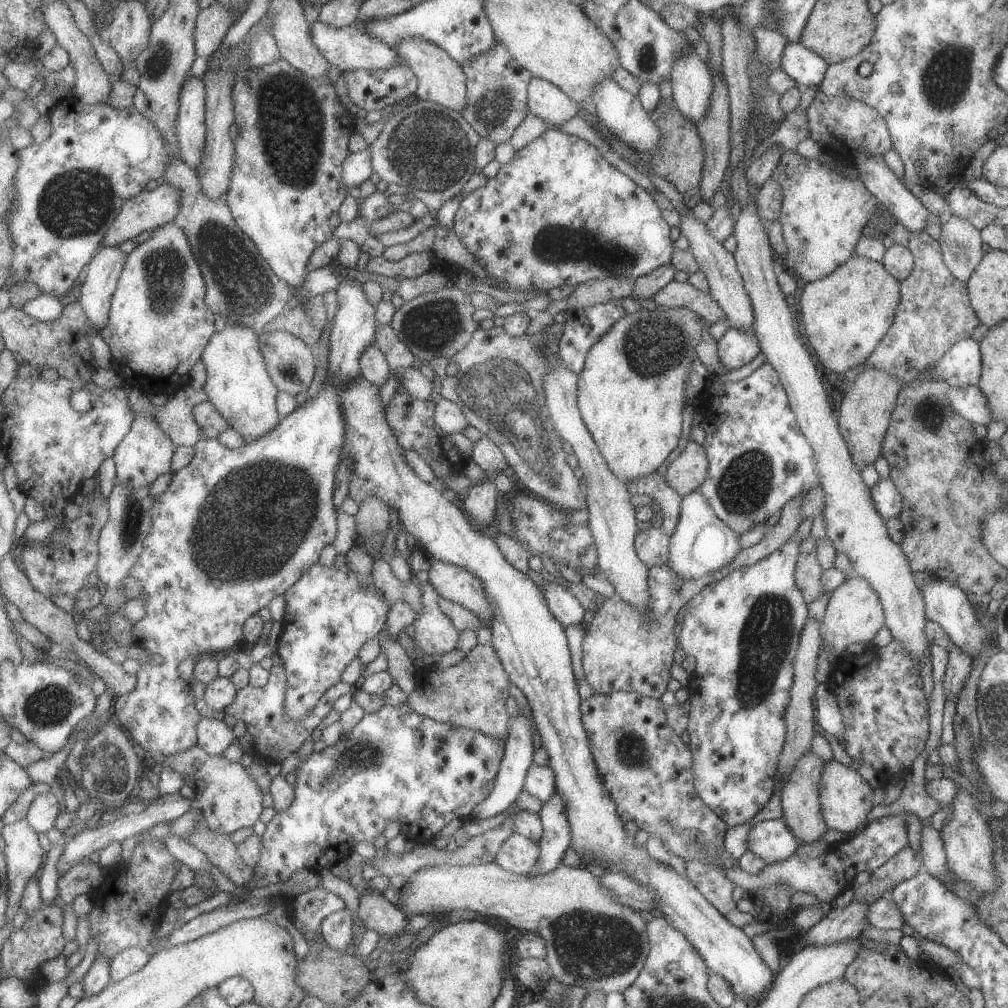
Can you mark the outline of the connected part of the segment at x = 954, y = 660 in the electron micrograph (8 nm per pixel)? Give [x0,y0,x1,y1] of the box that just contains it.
[943,643,973,702]

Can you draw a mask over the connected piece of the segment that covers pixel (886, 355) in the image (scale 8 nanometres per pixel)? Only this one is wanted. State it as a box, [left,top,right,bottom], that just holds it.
[845,222,981,384]

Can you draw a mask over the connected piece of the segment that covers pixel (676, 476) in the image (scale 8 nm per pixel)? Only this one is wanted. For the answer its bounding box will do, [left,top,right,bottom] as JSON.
[663,439,709,497]

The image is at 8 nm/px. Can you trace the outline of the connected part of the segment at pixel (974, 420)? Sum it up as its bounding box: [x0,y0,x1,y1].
[948,385,993,426]

